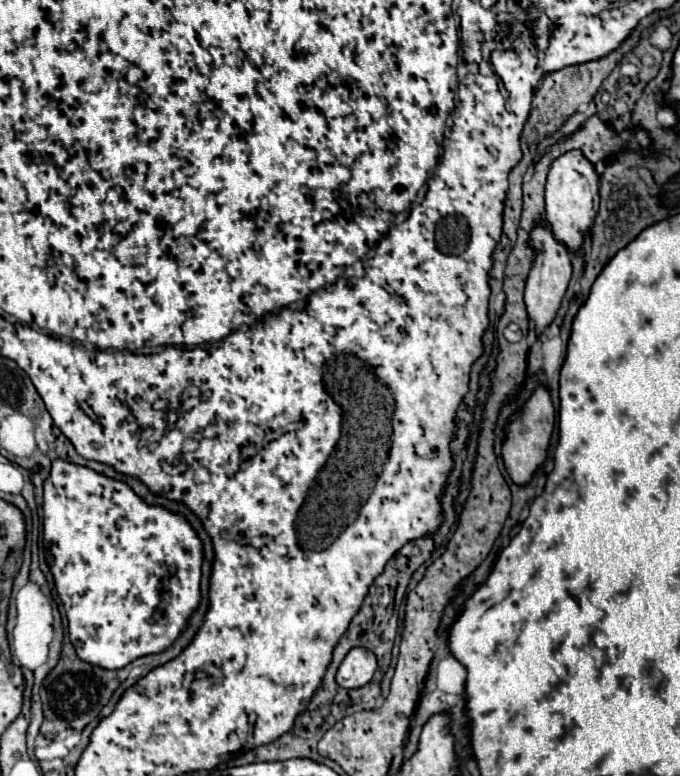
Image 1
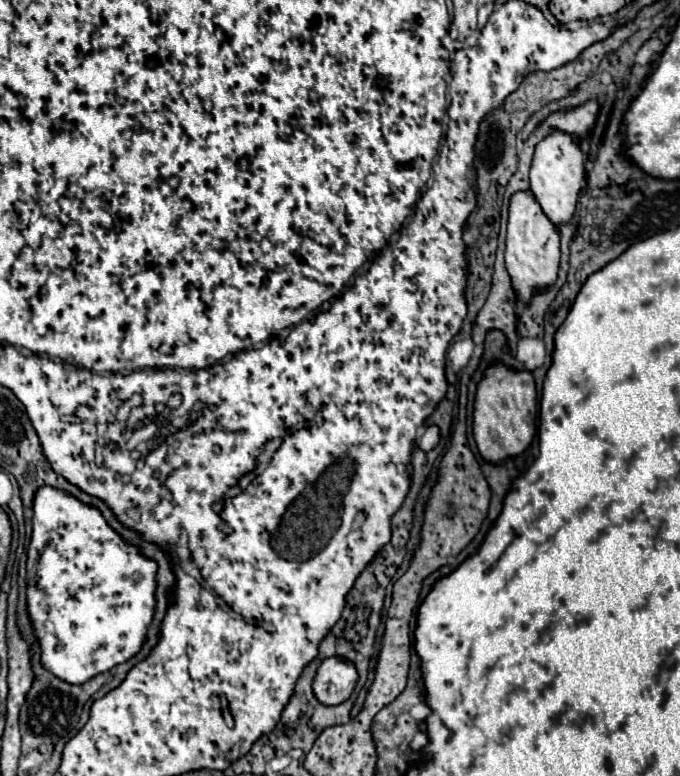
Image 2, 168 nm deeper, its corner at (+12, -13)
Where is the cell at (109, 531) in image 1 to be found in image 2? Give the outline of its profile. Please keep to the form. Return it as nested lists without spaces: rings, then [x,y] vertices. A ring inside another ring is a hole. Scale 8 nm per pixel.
[[[41,487],[35,495],[33,511],[27,552],[27,603],[43,649],[41,661],[59,679],[81,685],[141,651],[157,607],[157,563],[143,555],[139,547],[123,541],[97,507],[73,499],[67,491]]]

